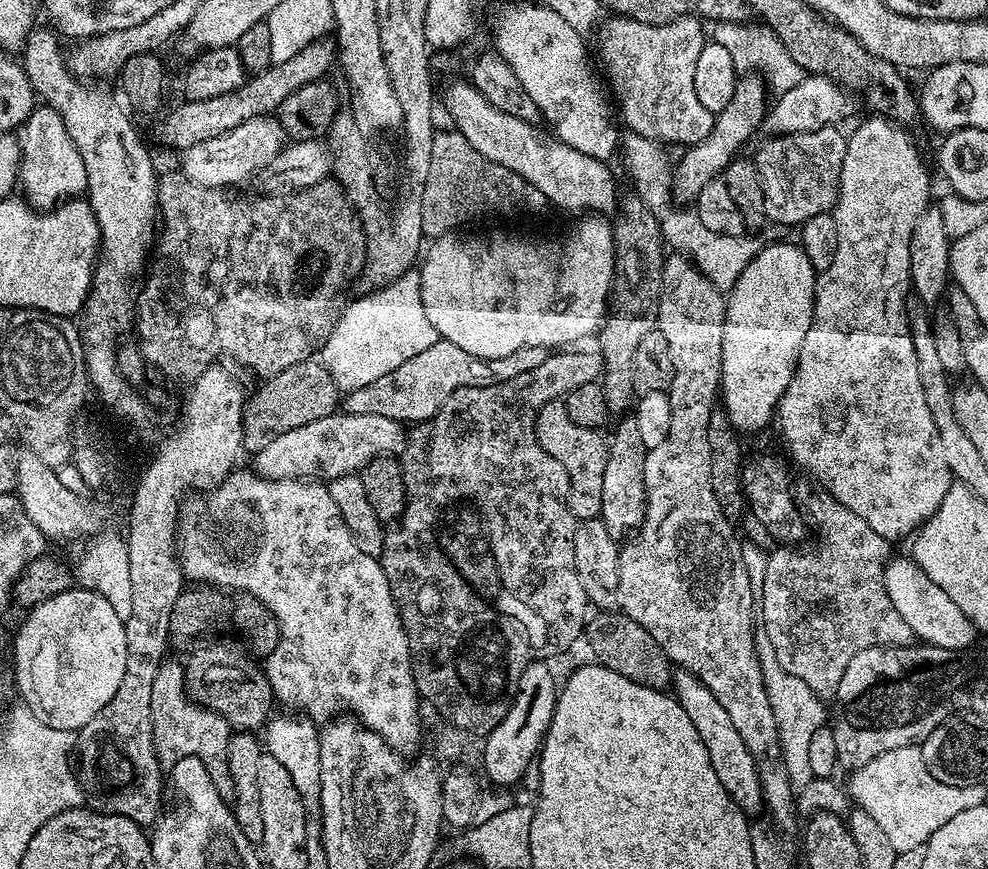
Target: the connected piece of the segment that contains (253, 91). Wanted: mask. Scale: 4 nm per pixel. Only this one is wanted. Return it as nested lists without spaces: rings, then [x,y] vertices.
[[[313,38],[294,54],[294,58],[286,58],[286,62],[281,64],[271,63],[261,72],[249,75],[244,84],[238,86],[238,90],[230,90],[230,94],[201,100],[185,99],[184,104],[170,109],[164,120],[164,140],[172,148],[186,150],[190,146],[198,146],[198,142],[206,142],[206,138],[218,138],[218,134],[226,134],[226,130],[234,130],[234,126],[242,126],[242,122],[248,122],[250,118],[272,116],[282,102],[294,94],[294,90],[302,90],[302,86],[310,82],[325,79],[337,60],[335,39]]]

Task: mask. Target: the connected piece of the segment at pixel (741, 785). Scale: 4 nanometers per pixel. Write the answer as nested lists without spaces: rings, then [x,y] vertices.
[[[677,671],[674,676],[674,695],[682,710],[694,722],[694,730],[698,730],[698,738],[702,738],[702,746],[706,746],[706,754],[710,754],[710,766],[714,766],[714,774],[718,774],[718,782],[730,794],[732,801],[746,814],[753,814],[765,807],[764,787],[760,781],[760,765],[757,757],[746,750],[746,742],[738,730],[734,730],[734,722],[726,715],[726,709],[720,705],[718,698],[706,690],[706,686],[692,672]]]

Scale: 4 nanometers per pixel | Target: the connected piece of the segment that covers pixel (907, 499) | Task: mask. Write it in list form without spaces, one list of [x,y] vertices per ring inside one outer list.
[[[875,114],[867,117],[852,136],[847,137],[846,158],[842,162],[840,175],[840,192],[836,195],[834,215],[838,222],[838,250],[834,254],[834,262],[826,266],[826,270],[816,277],[816,301],[812,307],[810,330],[806,330],[806,338],[802,338],[802,350],[798,354],[798,362],[794,374],[790,378],[790,386],[786,386],[786,394],[782,394],[778,409],[778,424],[784,431],[784,440],[792,451],[792,456],[809,472],[811,479],[825,492],[831,494],[846,510],[858,514],[874,534],[896,542],[903,536],[911,537],[942,506],[942,498],[954,483],[953,474],[946,464],[941,435],[934,424],[934,417],[926,404],[921,375],[918,374],[917,355],[914,350],[914,339],[908,325],[908,302],[912,292],[912,263],[910,262],[910,238],[918,218],[930,206],[928,200],[928,168],[912,141],[912,136],[901,125],[893,124]]]

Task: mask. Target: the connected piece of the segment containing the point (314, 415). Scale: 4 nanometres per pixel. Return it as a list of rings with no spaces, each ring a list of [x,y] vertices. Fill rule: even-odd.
[[[319,359],[303,360],[277,376],[269,376],[256,393],[247,397],[244,406],[243,431],[254,439],[263,436],[292,432],[296,428],[307,429],[322,418],[333,415],[338,408],[338,389],[332,376],[320,363]]]

